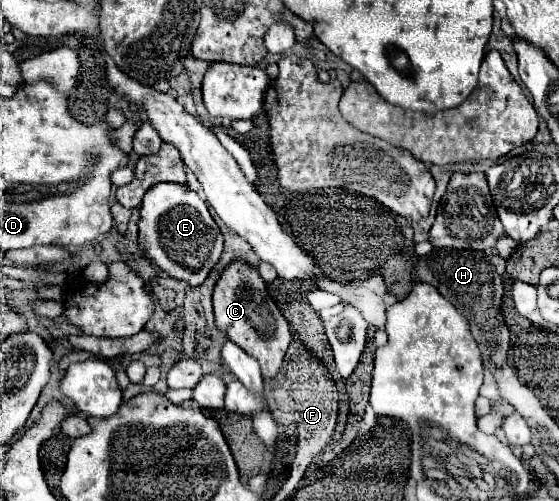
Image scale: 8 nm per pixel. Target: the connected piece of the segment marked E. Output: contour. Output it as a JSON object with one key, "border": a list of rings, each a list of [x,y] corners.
{"border":[[[163,182],[147,190],[139,212],[139,246],[145,250],[147,258],[155,260],[159,268],[189,286],[203,284],[209,270],[219,262],[223,236],[199,194],[187,186]]]}

